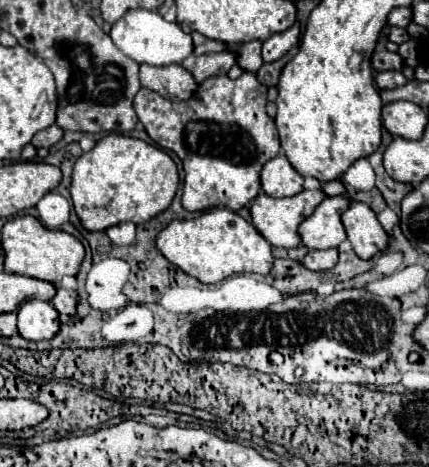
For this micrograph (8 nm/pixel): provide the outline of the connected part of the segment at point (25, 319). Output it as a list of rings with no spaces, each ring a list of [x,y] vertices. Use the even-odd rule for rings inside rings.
[[[31,299],[25,301],[17,313],[19,317],[19,335],[29,341],[43,341],[43,339],[53,339],[59,329],[59,313],[49,301],[39,301]]]

